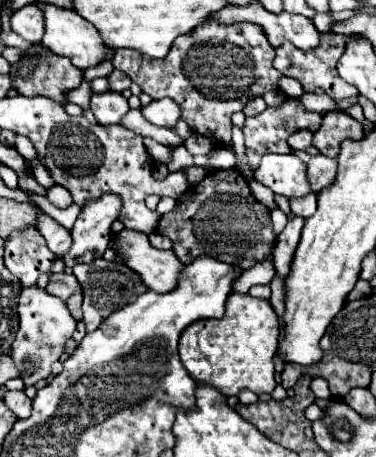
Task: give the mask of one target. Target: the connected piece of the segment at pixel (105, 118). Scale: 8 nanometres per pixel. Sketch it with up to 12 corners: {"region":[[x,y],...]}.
{"region":[[116,91],[94,93],[90,111],[100,125],[116,125],[128,101]]}

